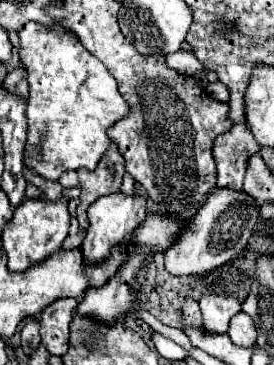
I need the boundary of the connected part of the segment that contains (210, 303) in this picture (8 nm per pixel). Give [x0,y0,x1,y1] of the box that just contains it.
[198,294,240,332]

